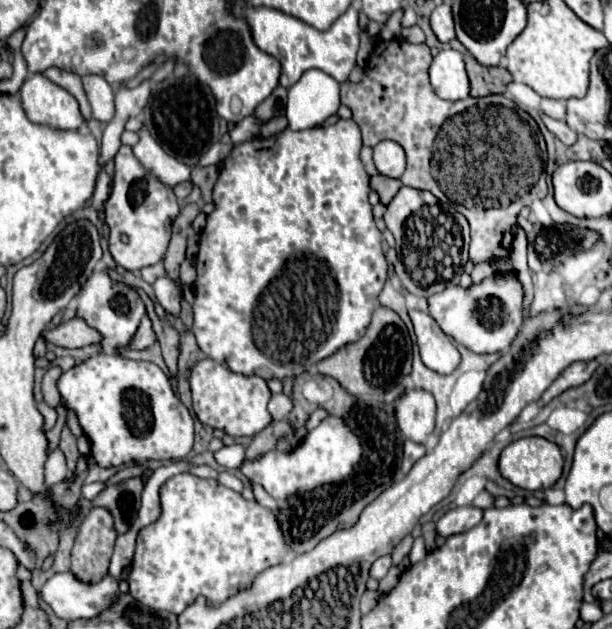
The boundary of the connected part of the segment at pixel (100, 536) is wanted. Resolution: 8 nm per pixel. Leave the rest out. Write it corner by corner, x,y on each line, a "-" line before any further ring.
91,508
83,518
71,552
71,570
79,580
97,582
107,574
117,530
107,508

